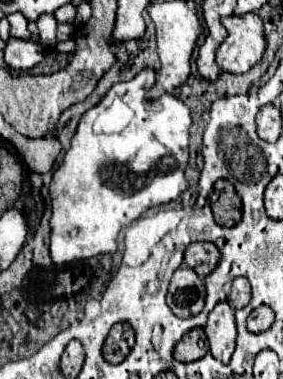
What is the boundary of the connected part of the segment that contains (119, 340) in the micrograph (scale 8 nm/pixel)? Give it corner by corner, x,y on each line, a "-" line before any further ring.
117,323
113,325
113,329
109,331
107,339
105,339
105,345
103,345
103,357
107,359
107,353
113,353
117,355
115,359
107,359
109,363
121,363
123,353
129,353
129,349
133,347
135,343
135,333
131,329
129,323

